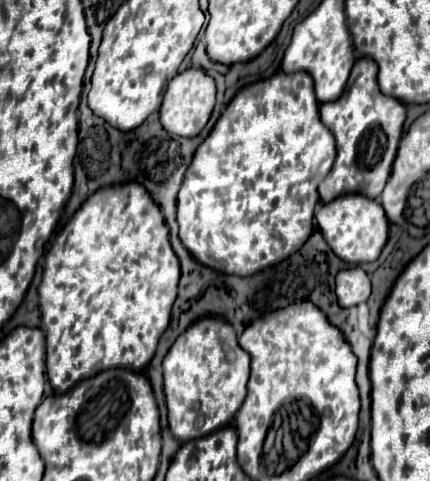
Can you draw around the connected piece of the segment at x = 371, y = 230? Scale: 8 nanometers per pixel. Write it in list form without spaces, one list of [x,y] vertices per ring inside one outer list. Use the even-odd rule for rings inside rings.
[[[347,194],[329,204],[323,204],[317,214],[317,224],[331,250],[343,262],[357,266],[365,262],[375,262],[379,258],[389,232],[389,220],[385,218],[383,206],[377,200],[365,198],[361,194]]]

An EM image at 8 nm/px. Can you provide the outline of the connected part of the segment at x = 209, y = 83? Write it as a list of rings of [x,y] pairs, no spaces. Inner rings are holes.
[[[189,68],[181,74],[177,74],[163,96],[163,104],[161,104],[161,124],[167,132],[177,134],[177,136],[185,136],[185,138],[193,138],[197,134],[201,134],[201,130],[205,128],[205,124],[211,118],[211,112],[215,108],[215,80],[211,76],[207,76],[203,70],[195,70]]]

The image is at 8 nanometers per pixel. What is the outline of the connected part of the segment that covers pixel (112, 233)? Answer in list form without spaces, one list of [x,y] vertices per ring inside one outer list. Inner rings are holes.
[[[135,182],[115,184],[115,186],[101,188],[93,196],[89,196],[83,202],[83,206],[75,212],[75,216],[67,222],[67,226],[55,236],[53,246],[49,248],[49,252],[45,256],[43,280],[39,286],[39,306],[41,306],[41,316],[43,316],[43,330],[47,336],[47,358],[45,358],[47,378],[49,378],[51,388],[55,390],[55,394],[65,394],[67,390],[77,386],[77,382],[81,382],[85,378],[93,378],[93,374],[99,374],[101,370],[111,370],[115,366],[137,370],[137,372],[145,370],[157,350],[161,334],[169,326],[171,306],[177,298],[177,282],[179,282],[179,260],[169,244],[169,228],[163,220],[159,206],[151,200],[151,196],[147,194],[147,190],[141,184],[135,184]]]

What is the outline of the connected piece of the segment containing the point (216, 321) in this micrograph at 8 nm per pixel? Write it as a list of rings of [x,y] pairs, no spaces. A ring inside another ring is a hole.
[[[201,318],[191,324],[171,346],[169,354],[163,360],[163,376],[165,376],[165,396],[169,410],[169,428],[179,442],[187,442],[193,438],[203,438],[213,430],[225,428],[241,408],[247,394],[249,380],[249,354],[237,344],[235,330],[223,318]]]

